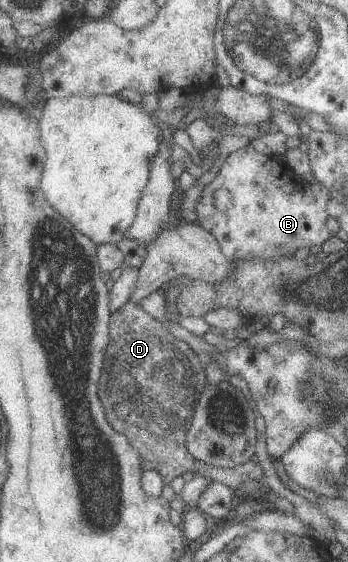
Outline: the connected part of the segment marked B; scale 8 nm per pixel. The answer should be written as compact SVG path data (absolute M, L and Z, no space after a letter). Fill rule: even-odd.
M249 143L236 151L227 153L227 157L223 159L223 162L218 167L218 171L213 176L212 181L202 187L195 205L196 221L203 229L205 229L205 231L212 234L212 236L216 239L217 245L219 246L219 251L222 251L222 254L228 260L242 260L251 258L253 261L257 258L258 260L269 261L270 259L275 259L279 256L292 257L294 251L298 247L308 247L312 249L314 246L320 246L326 239L329 239L329 237L332 236L329 229L325 226L325 221L327 221L327 218L329 217L325 212L325 201L327 201L327 199L331 199L329 190L326 190L323 186L315 185L309 181L306 181L300 175L295 174L285 161L281 162L277 159L277 157L263 155L263 153L255 151L253 146ZM217 188L225 188L230 193L231 205L225 211L219 211L216 207L213 207L212 193L213 190L216 190Z

